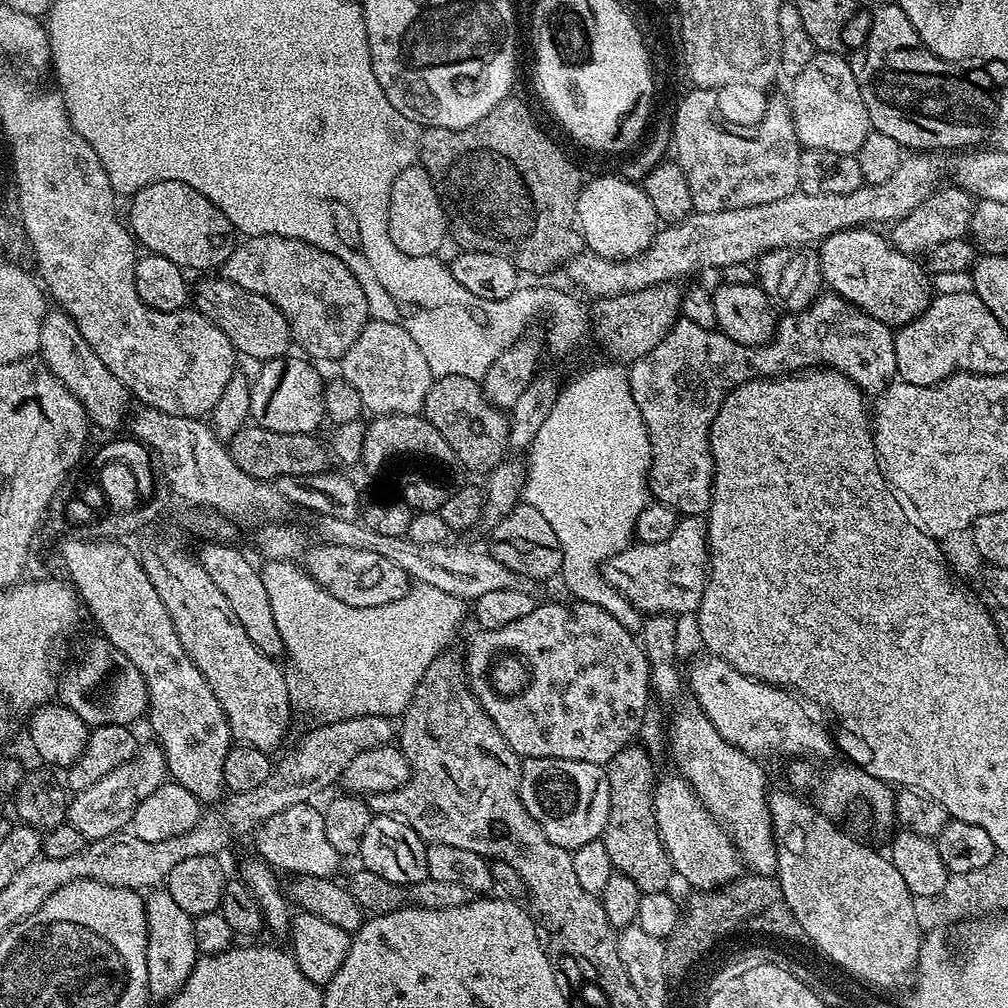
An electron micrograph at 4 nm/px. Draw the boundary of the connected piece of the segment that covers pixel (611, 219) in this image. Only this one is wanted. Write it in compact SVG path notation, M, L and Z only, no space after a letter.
M596 176L589 184L587 181L580 190L576 218L587 251L611 260L629 260L645 252L658 231L656 211L643 187L620 176Z

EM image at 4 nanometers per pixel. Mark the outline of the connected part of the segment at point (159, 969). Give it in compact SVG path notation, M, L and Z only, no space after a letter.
M152 890L144 900L144 913L148 927L146 942L146 978L148 995L153 1001L167 1002L176 996L190 978L198 959L194 942L193 917L170 898L167 890Z

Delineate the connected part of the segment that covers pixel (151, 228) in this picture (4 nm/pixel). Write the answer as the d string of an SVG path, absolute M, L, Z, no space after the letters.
M154 182L138 190L129 204L132 205L128 208L128 216L126 212L126 224L133 237L143 247L145 244L151 255L170 258L179 268L219 269L236 249L238 233L230 218L226 218L210 198L198 194L194 186L186 186L186 182Z

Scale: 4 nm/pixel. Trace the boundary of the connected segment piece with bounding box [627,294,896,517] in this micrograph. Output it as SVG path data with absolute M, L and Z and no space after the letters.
M835 294L817 295L801 312L788 312L779 317L774 339L767 344L736 344L719 330L703 328L680 318L640 360L631 361L627 369L634 402L646 422L650 438L652 463L648 469L648 491L657 504L665 504L681 517L703 517L712 501L712 451L710 430L722 402L737 384L751 380L776 378L789 370L812 370L817 366L841 372L855 382L865 394L879 394L893 383L896 376L896 337L887 324L878 322L861 308Z

